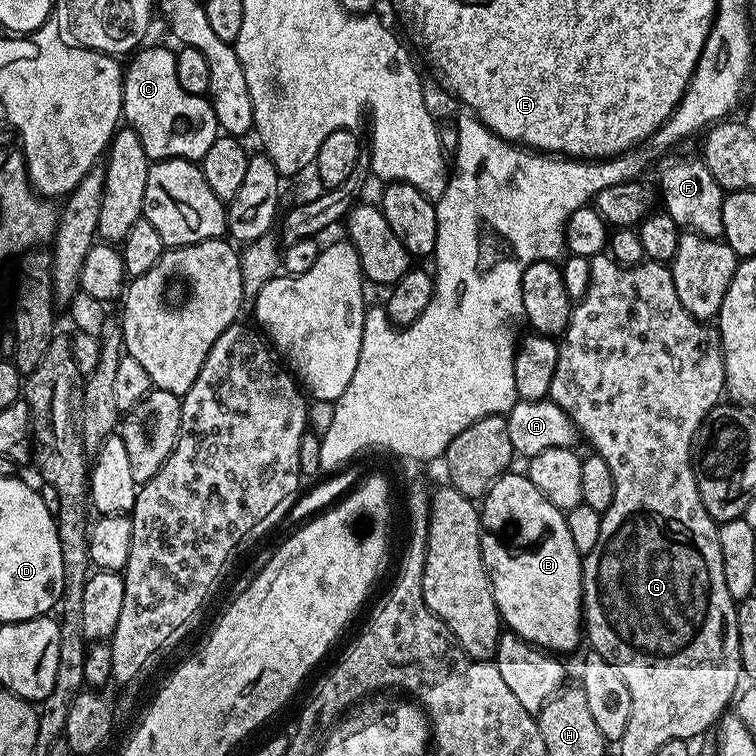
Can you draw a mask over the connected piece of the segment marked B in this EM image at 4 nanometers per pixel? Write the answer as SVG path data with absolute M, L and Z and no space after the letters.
M509 470L499 476L488 493L482 497L480 509L480 545L482 558L492 583L494 602L500 611L503 627L521 636L526 642L552 654L572 652L582 644L582 609L584 587L582 586L582 554L570 538L568 517L554 506L528 480L527 475Z

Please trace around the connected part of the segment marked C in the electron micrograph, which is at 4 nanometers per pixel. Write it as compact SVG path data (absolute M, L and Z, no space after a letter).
M141 47L127 62L124 68L124 106L123 119L127 127L132 128L142 141L142 150L146 150L149 161L190 160L200 162L204 159L210 146L214 145L218 135L216 115L212 101L207 95L195 96L182 88L178 82L176 52L168 48Z

